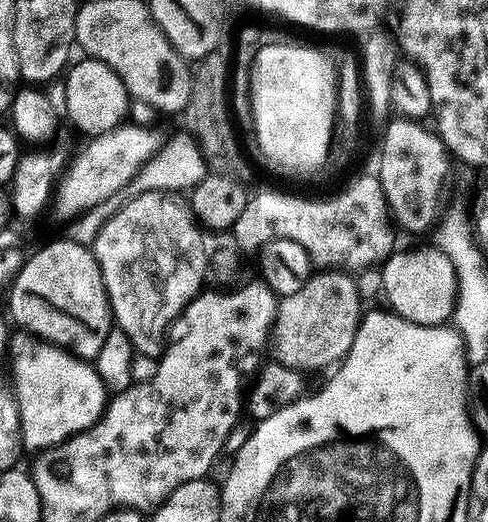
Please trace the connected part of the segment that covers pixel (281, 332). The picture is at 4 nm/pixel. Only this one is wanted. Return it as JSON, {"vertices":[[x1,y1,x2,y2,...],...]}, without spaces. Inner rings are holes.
{"vertices":[[325,268,314,273,312,278,299,288,292,296,281,298,277,306,277,319,273,322,273,350,276,361,287,368,308,372,308,370,321,370,324,366,333,368,349,355,353,341,357,335,357,328,363,317,363,299,357,291,357,283,352,273,341,268]]}

